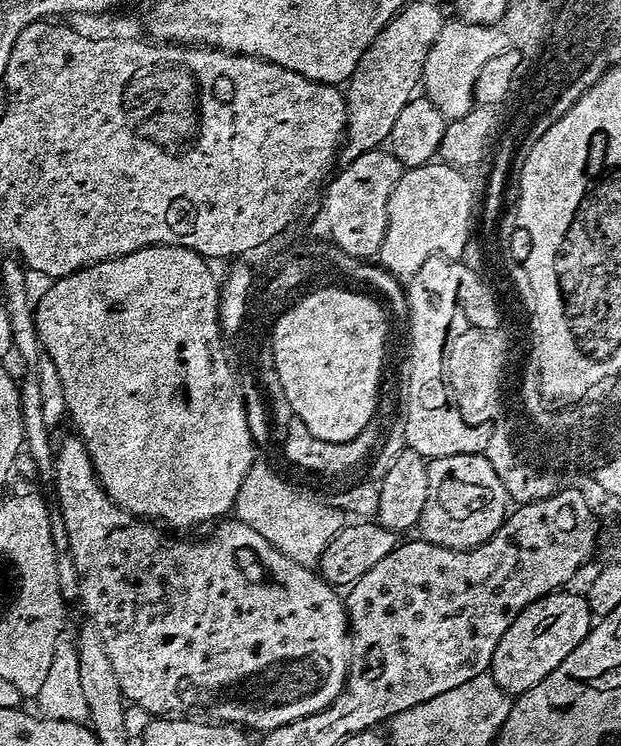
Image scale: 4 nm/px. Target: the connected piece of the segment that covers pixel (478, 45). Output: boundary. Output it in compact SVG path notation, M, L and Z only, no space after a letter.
M463 22L445 23L438 34L430 54L426 58L423 95L442 110L449 121L462 118L474 107L474 86L478 82L478 74L482 74L482 66L490 62L490 58L498 58L498 54L507 52L504 36L495 24L465 24Z

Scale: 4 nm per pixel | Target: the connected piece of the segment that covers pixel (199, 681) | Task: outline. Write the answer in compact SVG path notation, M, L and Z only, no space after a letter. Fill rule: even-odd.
M71 435L58 444L54 452L54 487L56 486L56 500L60 503L58 511L65 519L74 563L80 575L79 603L84 603L84 608L88 611L87 619L96 627L98 634L102 634L102 646L106 646L106 655L114 666L114 675L118 678L118 686L122 686L125 701L132 703L133 700L142 711L153 712L151 715L156 718L203 718L208 722L243 726L248 730L277 728L330 706L330 702L334 702L334 698L338 698L344 689L344 679L348 676L350 629L341 593L339 596L336 593L339 591L311 567L286 558L286 554L266 542L258 530L250 530L250 526L235 518L221 519L205 540L179 540L176 537L179 535L169 534L155 523L130 515L125 508L119 508L108 497L92 468L92 459L83 440L79 435Z

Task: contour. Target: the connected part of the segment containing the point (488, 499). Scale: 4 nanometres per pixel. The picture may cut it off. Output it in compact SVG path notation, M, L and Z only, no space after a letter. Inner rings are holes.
M471 452L429 459L428 477L430 490L426 490L426 506L418 525L423 539L443 548L466 550L496 533L510 501L498 474L494 474L494 466L490 466L483 454Z

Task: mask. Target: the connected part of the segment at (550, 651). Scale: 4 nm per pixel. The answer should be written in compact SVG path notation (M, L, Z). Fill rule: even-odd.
M557 590L549 596L523 608L514 618L510 630L502 634L502 642L498 642L498 650L494 650L494 658L490 674L496 685L515 698L530 691L546 674L550 674L586 638L592 629L594 615L588 608L588 601L583 595L569 590Z

